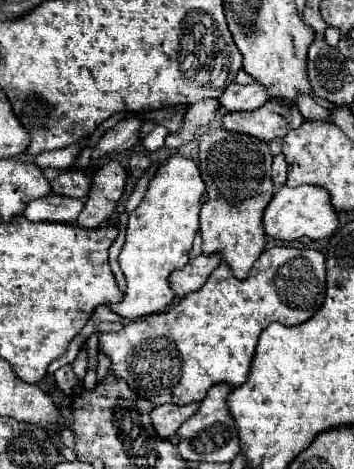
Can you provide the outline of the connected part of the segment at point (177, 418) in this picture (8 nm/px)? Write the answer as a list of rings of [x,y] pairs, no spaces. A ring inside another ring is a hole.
[[[197,403],[185,405],[185,407],[173,407],[173,405],[159,405],[151,411],[151,425],[159,439],[171,439],[183,421],[187,421],[195,411]]]

